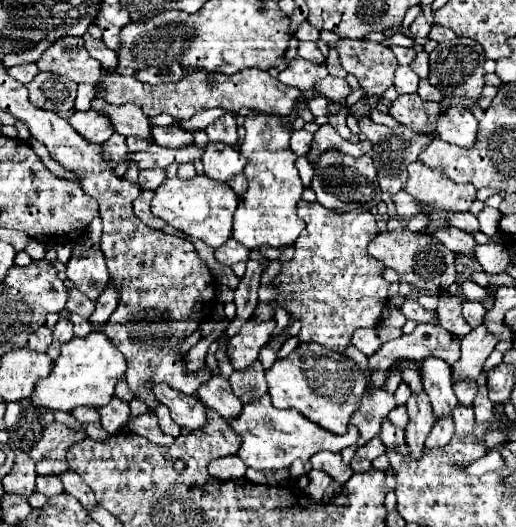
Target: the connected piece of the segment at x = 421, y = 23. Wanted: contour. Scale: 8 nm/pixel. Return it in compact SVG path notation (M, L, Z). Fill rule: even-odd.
M418 16L418 18L410 24L408 30L410 30L410 38L412 38L412 40L414 40L416 36L418 36L418 38L426 38L428 32L430 32L430 24L426 22L424 16Z

